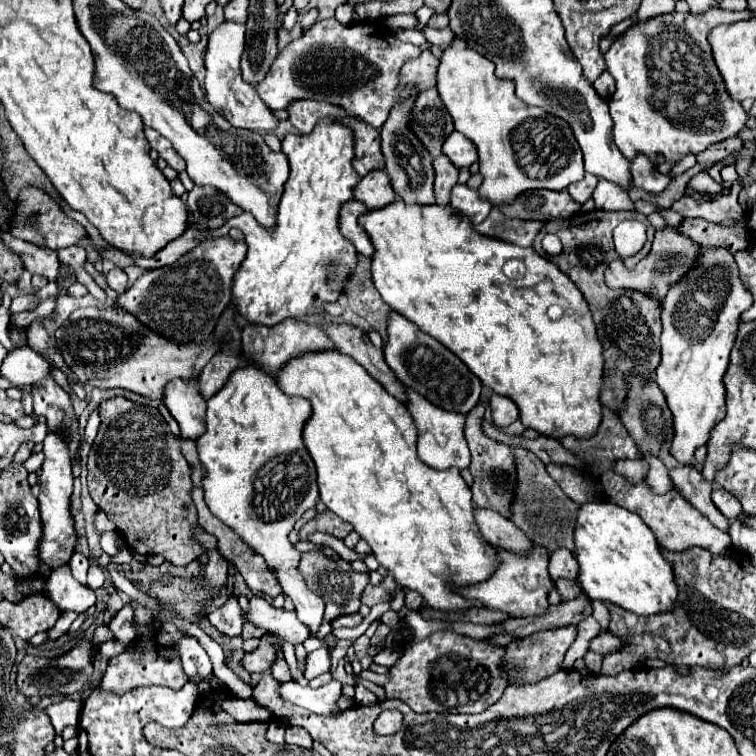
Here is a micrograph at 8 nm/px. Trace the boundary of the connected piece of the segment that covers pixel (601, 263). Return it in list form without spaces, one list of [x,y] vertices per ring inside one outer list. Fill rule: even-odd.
[[[594,209],[590,213],[578,213],[570,219],[550,219],[544,223],[540,233],[534,239],[534,251],[546,257],[542,249],[542,237],[548,231],[554,231],[560,241],[562,241],[562,253],[556,257],[550,257],[582,291],[586,297],[592,317],[598,327],[598,337],[604,345],[604,385],[602,385],[602,403],[612,409],[614,413],[624,411],[624,401],[628,397],[628,375],[630,373],[640,373],[644,377],[650,377],[650,373],[658,367],[660,363],[660,303],[658,299],[652,299],[648,295],[642,295],[640,291],[630,291],[630,289],[610,289],[604,283],[604,271],[610,265],[612,259],[618,257],[614,251],[614,241],[612,241],[612,231],[614,227],[624,221],[624,219],[638,219],[648,223],[648,219],[634,211],[602,211]]]

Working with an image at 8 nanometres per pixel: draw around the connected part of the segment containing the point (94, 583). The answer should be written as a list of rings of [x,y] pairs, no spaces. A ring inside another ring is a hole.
[[[91,566],[87,573],[87,586],[92,590],[101,587],[105,582],[105,575],[98,566]]]

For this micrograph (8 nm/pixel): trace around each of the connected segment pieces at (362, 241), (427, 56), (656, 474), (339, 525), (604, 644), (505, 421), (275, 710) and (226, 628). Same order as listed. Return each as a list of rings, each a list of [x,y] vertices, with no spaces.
[[[348,201],[342,205],[340,211],[340,231],[346,239],[350,239],[354,243],[354,247],[358,249],[358,253],[370,257],[374,255],[374,245],[370,243],[370,237],[366,235],[366,231],[362,231],[358,219],[362,215],[366,215],[368,207],[360,201]]]
[[[422,51],[418,59],[410,59],[400,73],[400,85],[418,85],[418,89],[436,87],[438,59],[430,51]]]
[[[646,455],[644,457],[648,463],[650,463],[650,473],[648,473],[648,479],[646,479],[646,485],[654,491],[654,493],[668,493],[674,485],[668,477],[668,471],[664,467],[664,463],[658,459],[658,457],[652,457],[652,455]]]
[[[326,509],[324,513],[318,513],[312,521],[308,521],[308,523],[302,527],[300,537],[302,537],[302,539],[308,539],[308,535],[310,535],[312,531],[326,531],[326,533],[338,537],[338,539],[344,539],[344,537],[352,531],[352,527],[350,527],[346,521],[338,519],[338,515],[334,515],[332,511]]]
[[[606,631],[606,633],[602,633],[602,635],[598,635],[598,637],[592,641],[592,645],[590,645],[590,649],[592,649],[592,651],[602,653],[602,655],[608,655],[608,653],[620,651],[622,647],[624,647],[624,643],[622,643],[616,635],[610,635],[608,631]]]
[[[492,395],[490,401],[488,401],[488,405],[492,409],[492,421],[498,427],[508,427],[508,425],[512,425],[520,417],[516,403],[510,401],[508,397]]]
[[[264,673],[260,677],[260,681],[256,683],[254,687],[254,701],[258,705],[262,705],[264,709],[268,709],[272,713],[272,717],[276,719],[282,719],[282,715],[290,715],[290,711],[298,711],[292,703],[286,703],[280,695],[278,695],[278,687],[280,687],[280,681],[272,677],[272,673]]]
[[[230,597],[224,607],[212,611],[208,617],[210,617],[208,621],[212,623],[212,627],[216,627],[226,637],[236,637],[242,631],[244,615],[240,611],[240,605],[238,605],[236,597]]]

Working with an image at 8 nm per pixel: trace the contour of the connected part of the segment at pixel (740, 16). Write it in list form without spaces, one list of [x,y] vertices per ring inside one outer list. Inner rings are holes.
[[[710,9],[704,15],[692,15],[688,13],[668,13],[654,17],[646,23],[632,25],[626,33],[622,33],[612,47],[604,53],[608,63],[608,73],[616,81],[616,91],[610,97],[610,115],[614,121],[614,143],[620,149],[620,153],[632,161],[634,155],[646,155],[652,165],[656,165],[656,157],[664,157],[666,163],[678,165],[688,153],[702,153],[710,145],[720,143],[728,137],[734,137],[748,121],[746,111],[738,101],[732,101],[726,85],[722,83],[722,75],[714,63],[708,33],[720,25],[730,21],[744,21],[752,19],[750,11],[724,11],[724,9]]]

